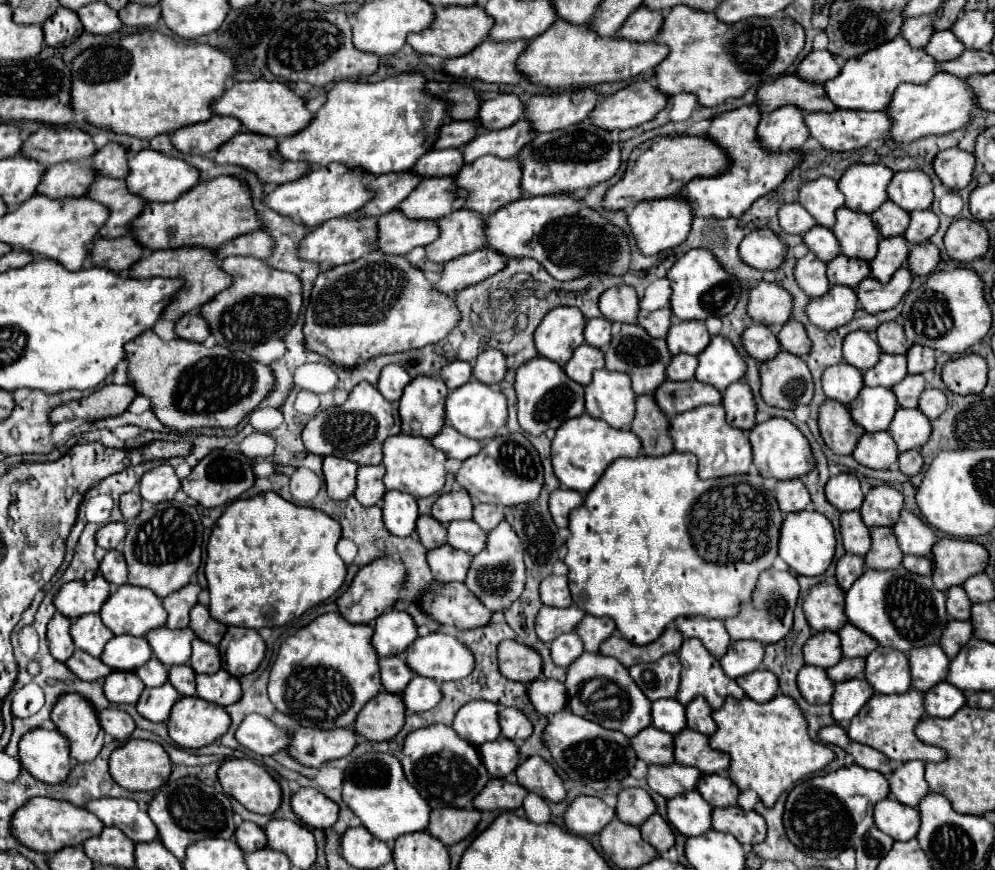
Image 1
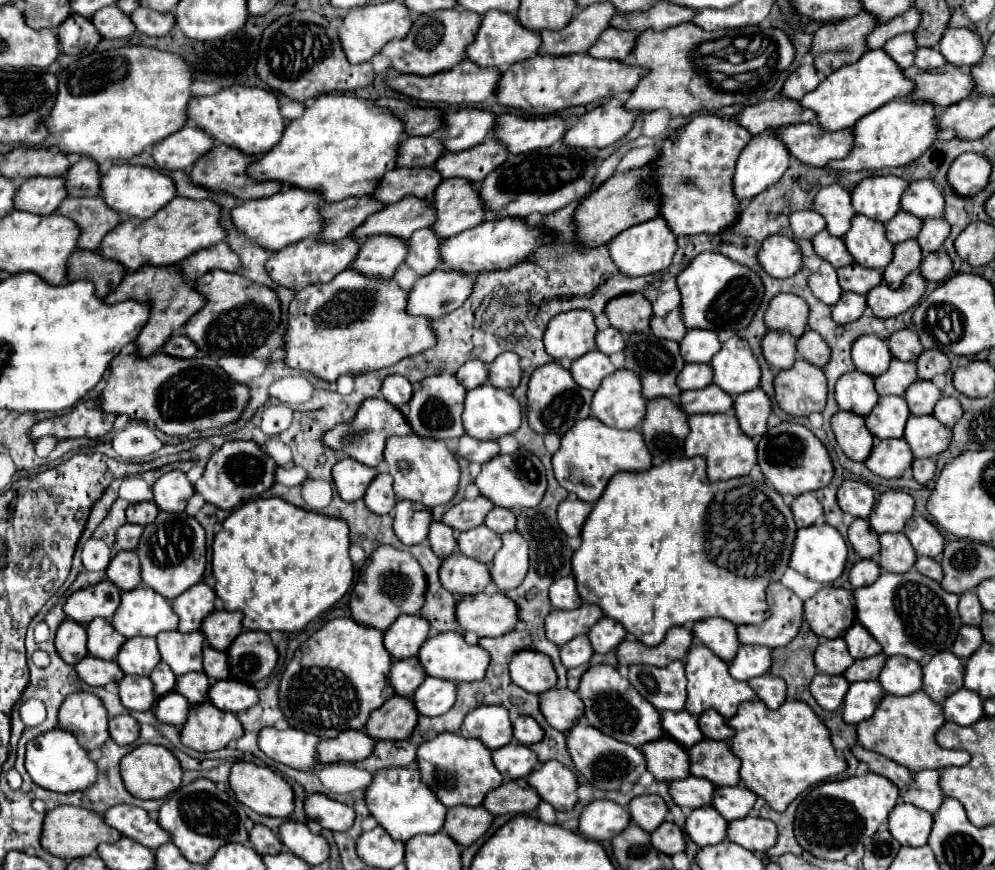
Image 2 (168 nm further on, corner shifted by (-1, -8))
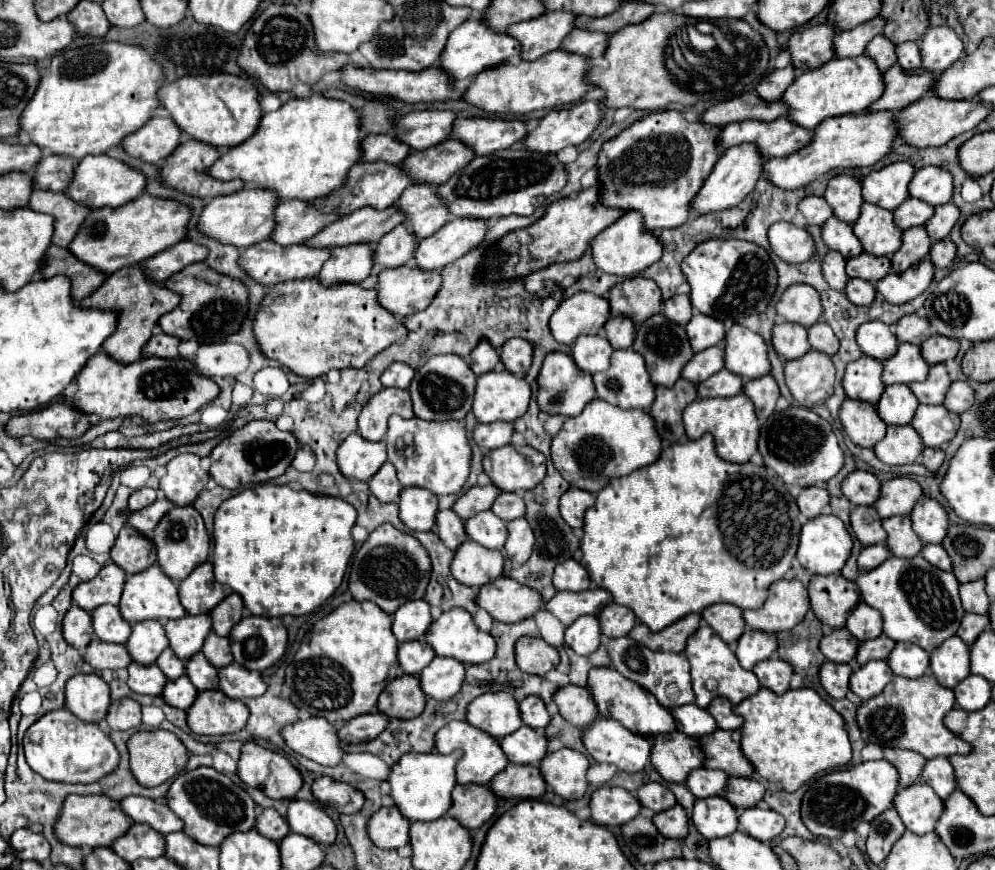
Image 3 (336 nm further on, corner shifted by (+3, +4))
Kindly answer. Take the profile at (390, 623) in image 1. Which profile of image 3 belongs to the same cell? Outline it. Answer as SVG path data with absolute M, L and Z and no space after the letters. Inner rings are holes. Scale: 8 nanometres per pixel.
M422 598L416 602L406 602L396 610L392 616L392 632L398 642L410 642L410 640L420 640L426 630L432 624L430 616L430 604Z

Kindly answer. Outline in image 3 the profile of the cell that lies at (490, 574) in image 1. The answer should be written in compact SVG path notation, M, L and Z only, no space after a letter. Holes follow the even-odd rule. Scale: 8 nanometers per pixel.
M516 518L512 522L508 522L508 542L506 542L506 556L512 560L512 564L520 566L524 564L534 548L534 532L530 528L530 524L526 522L526 518Z

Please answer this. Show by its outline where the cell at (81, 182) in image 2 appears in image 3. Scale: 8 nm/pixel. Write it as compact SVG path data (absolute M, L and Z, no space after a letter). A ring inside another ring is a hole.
M44 154L34 168L32 182L36 188L46 192L64 192L66 184L72 180L74 162L62 156Z

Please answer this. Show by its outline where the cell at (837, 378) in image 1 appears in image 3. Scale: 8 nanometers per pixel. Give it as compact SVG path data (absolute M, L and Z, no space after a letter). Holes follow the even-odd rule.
M868 356L850 362L842 382L848 398L876 404L876 400L880 400L886 388L882 382L882 370L884 370L882 362Z

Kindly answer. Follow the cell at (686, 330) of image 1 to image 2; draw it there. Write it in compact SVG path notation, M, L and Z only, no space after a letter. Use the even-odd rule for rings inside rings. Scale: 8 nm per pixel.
M688 330L680 342L680 354L686 362L710 362L712 356L720 350L720 340L716 332Z

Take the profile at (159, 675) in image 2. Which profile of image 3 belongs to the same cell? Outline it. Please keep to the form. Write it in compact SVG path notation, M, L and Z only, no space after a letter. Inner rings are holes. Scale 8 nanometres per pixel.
M166 648L160 654L160 658L156 660L156 664L166 674L168 680L176 680L176 678L180 678L184 674L184 662L172 652L172 648Z

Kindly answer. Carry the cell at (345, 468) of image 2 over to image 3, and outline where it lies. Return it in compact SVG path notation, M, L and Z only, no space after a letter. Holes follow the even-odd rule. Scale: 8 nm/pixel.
M350 434L338 448L338 466L346 478L370 480L386 460L386 444L364 440L360 434Z

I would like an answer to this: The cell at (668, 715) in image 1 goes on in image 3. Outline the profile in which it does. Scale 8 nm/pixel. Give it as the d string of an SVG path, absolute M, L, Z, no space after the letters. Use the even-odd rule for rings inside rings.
M686 704L682 708L674 708L672 714L680 722L682 732L692 736L692 738L694 736L696 738L708 736L708 732L714 732L718 728L716 720L704 708L696 706L696 704Z

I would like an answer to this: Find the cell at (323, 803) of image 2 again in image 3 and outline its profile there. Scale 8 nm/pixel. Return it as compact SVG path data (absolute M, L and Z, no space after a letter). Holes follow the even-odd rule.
M330 776L316 778L312 794L322 806L332 808L338 814L354 814L364 806L364 794L360 794L360 790L352 788L350 784L336 782Z

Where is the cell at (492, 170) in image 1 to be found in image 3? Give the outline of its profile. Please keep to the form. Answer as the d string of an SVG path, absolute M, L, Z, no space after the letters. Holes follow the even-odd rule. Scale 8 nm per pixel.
M410 184L398 198L398 210L404 214L404 224L416 238L426 238L448 222L448 208L428 184Z

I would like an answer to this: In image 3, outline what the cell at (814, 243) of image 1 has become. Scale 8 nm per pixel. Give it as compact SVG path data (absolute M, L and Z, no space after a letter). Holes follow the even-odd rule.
M836 216L822 226L822 238L830 250L838 250L844 258L854 258L864 252L864 246L860 246L860 240L852 232L852 224L842 222Z

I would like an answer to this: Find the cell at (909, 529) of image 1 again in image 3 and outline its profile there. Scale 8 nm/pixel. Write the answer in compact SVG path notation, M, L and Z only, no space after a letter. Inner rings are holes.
M922 496L916 502L910 518L912 518L916 534L922 538L924 544L944 540L948 530L948 512L940 502L928 496Z

